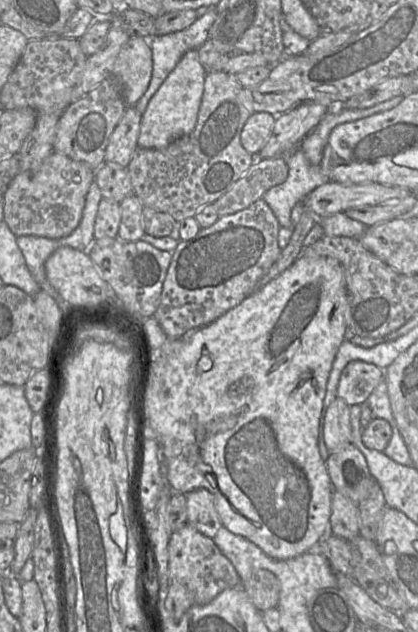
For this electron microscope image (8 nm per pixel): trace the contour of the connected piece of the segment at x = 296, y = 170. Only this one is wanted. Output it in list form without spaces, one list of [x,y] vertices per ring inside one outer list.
[[[301,148],[286,154],[287,179],[273,186],[263,195],[263,200],[275,214],[281,227],[293,227],[290,219],[293,207],[303,201],[315,188],[329,182],[319,165],[309,162]]]

